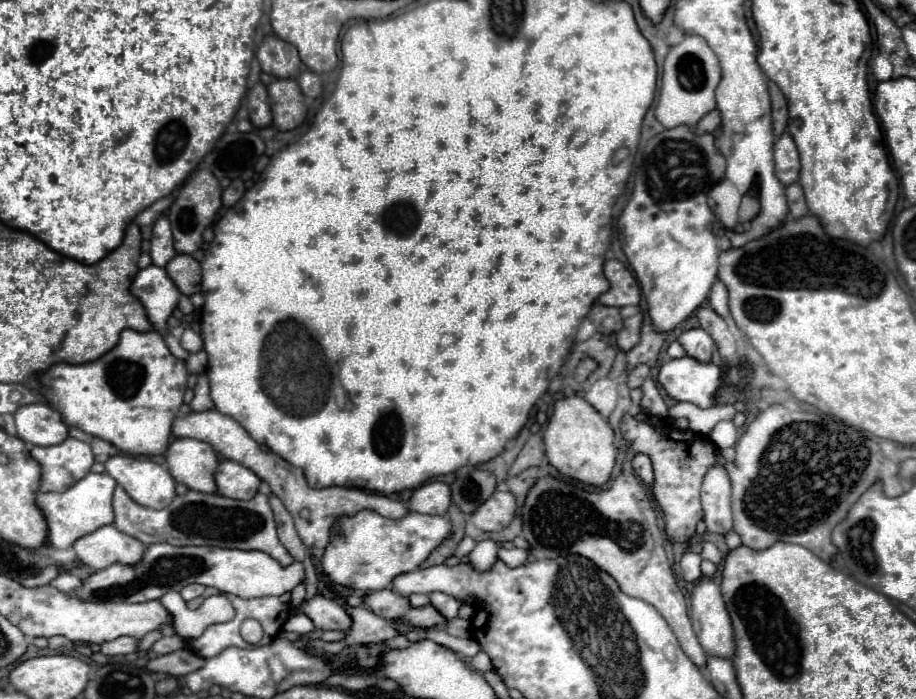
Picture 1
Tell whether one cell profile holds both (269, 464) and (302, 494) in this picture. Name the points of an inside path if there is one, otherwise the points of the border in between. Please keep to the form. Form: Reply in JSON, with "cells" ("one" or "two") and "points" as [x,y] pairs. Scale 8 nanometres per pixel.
{"cells":"one","points":[[282,495]]}

